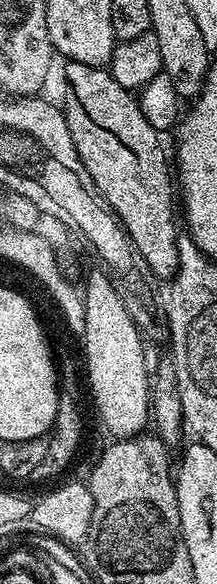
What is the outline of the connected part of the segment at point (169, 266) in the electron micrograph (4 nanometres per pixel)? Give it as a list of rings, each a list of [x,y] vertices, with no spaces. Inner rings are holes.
[[[72,61],[64,65],[66,87],[63,110],[67,129],[71,129],[71,141],[75,141],[75,149],[87,173],[91,173],[91,181],[95,181],[97,191],[116,213],[117,220],[125,226],[131,241],[135,241],[135,249],[143,253],[143,261],[151,265],[154,280],[172,280],[179,269],[179,228],[173,220],[175,179],[171,174],[170,156],[169,159],[165,156],[165,147],[161,144],[162,136],[149,124],[147,117],[143,117],[143,109],[134,92],[123,89],[123,85],[119,85],[119,81],[115,81],[115,77],[105,67],[92,67]]]

